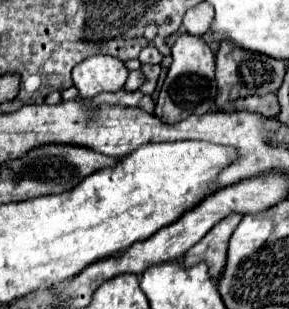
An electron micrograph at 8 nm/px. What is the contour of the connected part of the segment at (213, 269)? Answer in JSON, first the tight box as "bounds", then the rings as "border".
{"bounds":[181,214,243,280],"border":[[[235,214],[235,216],[223,218],[219,224],[215,224],[215,228],[203,240],[199,240],[199,244],[195,244],[193,248],[189,248],[185,252],[181,266],[195,266],[197,262],[205,262],[211,278],[219,280],[223,274],[223,268],[225,268],[225,260],[227,260],[229,238],[231,238],[233,230],[237,228],[237,224],[241,222],[241,218],[243,216]]]}

